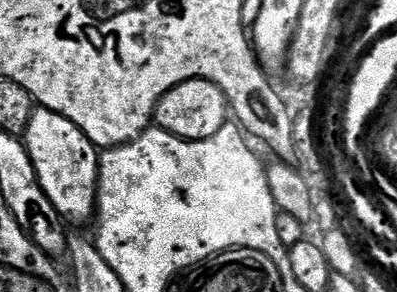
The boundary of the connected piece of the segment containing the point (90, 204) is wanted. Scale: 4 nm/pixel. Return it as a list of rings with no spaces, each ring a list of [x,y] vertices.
[[[36,107],[22,140],[28,148],[38,183],[46,191],[46,199],[54,203],[58,215],[65,222],[93,220],[96,213],[96,188],[100,185],[100,153],[96,145],[86,139],[70,119],[49,109]]]

